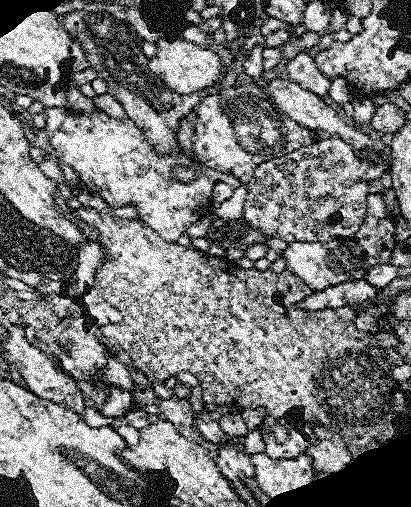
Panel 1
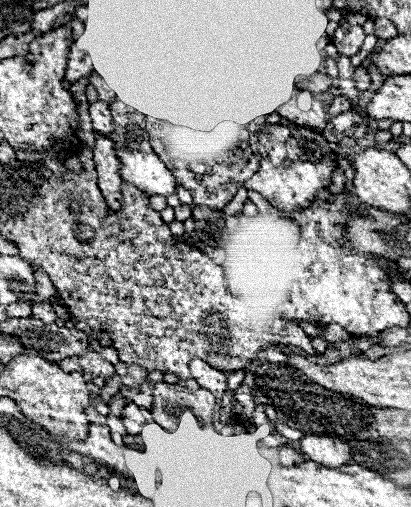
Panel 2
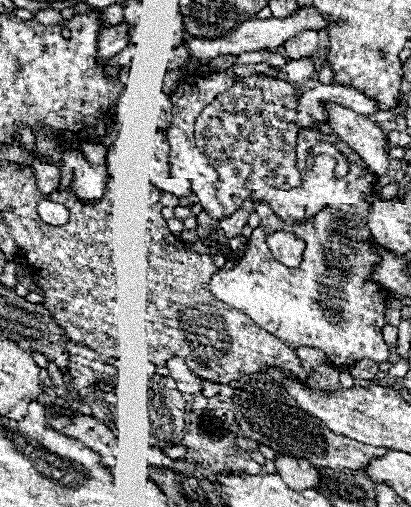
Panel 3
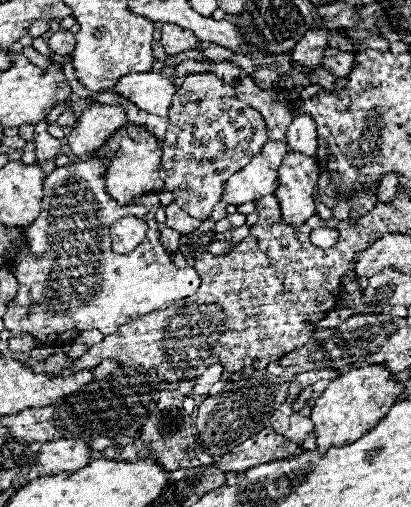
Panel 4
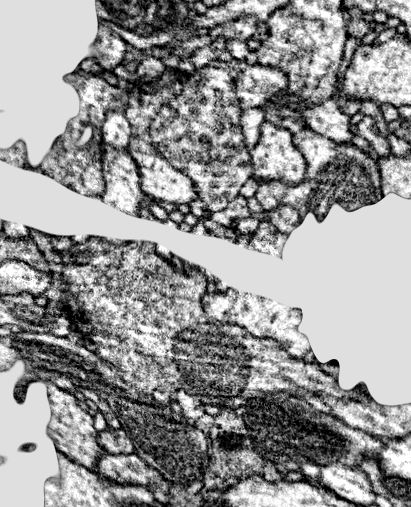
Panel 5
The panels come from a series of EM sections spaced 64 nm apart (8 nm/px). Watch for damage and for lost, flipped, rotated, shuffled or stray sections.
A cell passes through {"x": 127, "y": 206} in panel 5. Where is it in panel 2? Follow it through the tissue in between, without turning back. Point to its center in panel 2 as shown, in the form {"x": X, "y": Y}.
{"x": 105, "y": 163}

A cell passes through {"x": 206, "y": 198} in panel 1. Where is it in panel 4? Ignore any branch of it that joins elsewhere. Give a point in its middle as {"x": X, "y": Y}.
{"x": 70, "y": 281}

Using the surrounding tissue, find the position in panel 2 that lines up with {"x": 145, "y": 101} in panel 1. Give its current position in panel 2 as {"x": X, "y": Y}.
{"x": 367, "y": 228}

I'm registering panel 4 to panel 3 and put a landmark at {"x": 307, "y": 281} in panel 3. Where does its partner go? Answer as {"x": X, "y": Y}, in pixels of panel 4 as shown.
{"x": 101, "y": 263}

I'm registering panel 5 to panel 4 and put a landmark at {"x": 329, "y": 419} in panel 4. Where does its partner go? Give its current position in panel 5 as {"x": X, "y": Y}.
{"x": 77, "y": 428}

